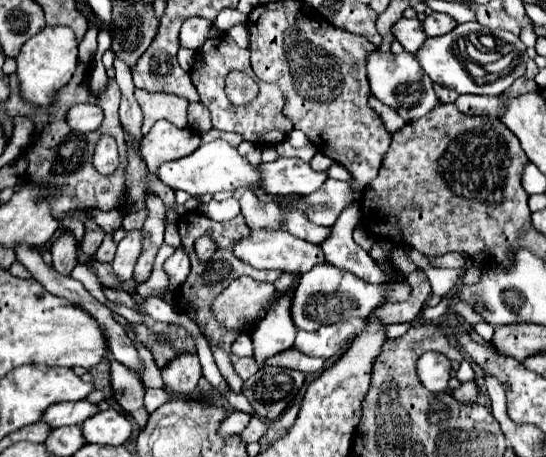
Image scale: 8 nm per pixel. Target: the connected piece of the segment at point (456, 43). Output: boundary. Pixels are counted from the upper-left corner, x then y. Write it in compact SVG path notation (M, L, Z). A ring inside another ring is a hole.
M476 21L456 25L450 33L442 37L426 39L414 57L434 83L450 87L458 93L476 93L476 95L504 93L518 77L524 75L528 61L526 45L516 35L500 29L492 31ZM482 35L490 35L496 41L496 47L492 51L478 47L478 37Z

